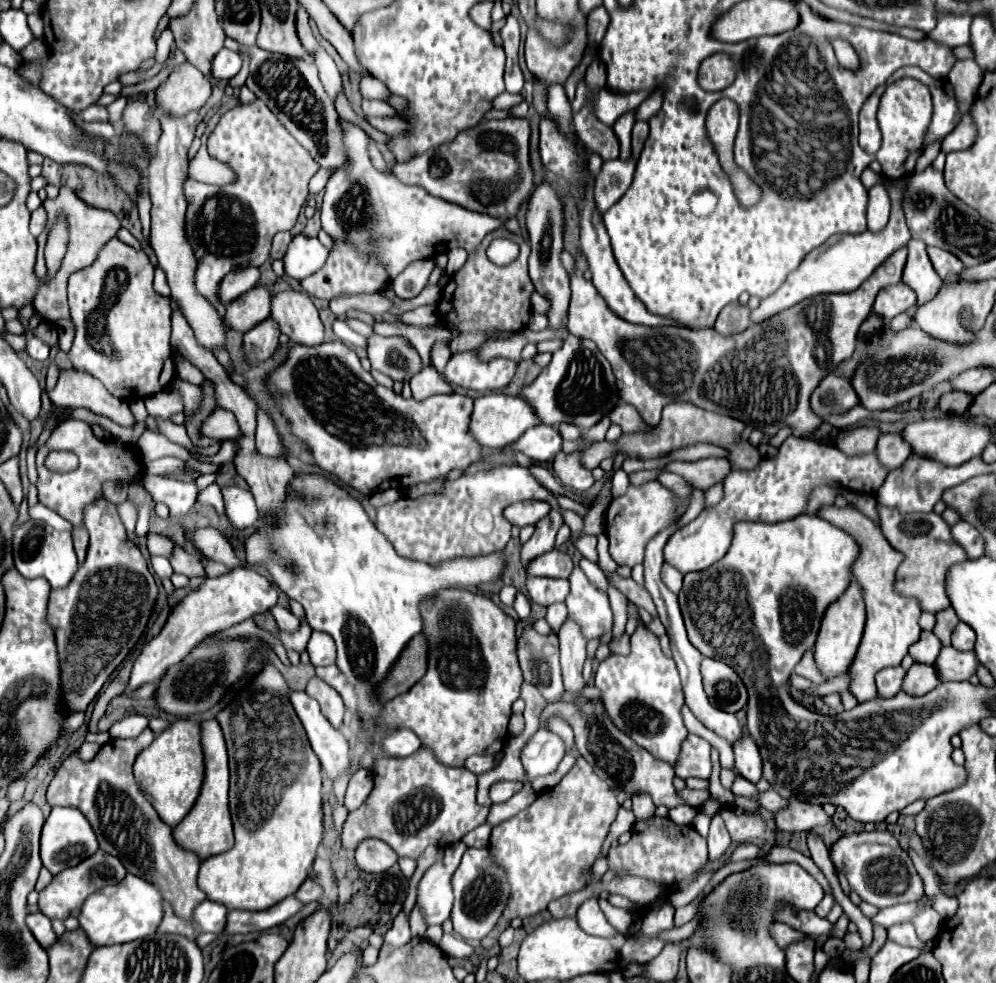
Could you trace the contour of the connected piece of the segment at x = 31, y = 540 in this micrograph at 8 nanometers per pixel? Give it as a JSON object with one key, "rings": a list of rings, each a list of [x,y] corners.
{"rings":[[[30,519],[16,529],[16,535],[14,535],[14,563],[16,563],[16,569],[28,579],[44,577],[44,579],[48,579],[52,589],[66,587],[70,583],[72,575],[78,569],[76,553],[74,553],[74,547],[72,547],[72,535],[58,533],[52,527],[44,525],[42,521],[32,521]]]}

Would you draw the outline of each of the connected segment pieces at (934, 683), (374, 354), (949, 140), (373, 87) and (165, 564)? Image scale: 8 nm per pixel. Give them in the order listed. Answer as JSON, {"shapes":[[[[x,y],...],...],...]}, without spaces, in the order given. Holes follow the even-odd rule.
{"shapes":[[[[914,663],[904,677],[902,689],[910,695],[926,695],[932,689],[936,689],[938,685],[940,685],[940,677],[938,677],[934,665]]],[[[372,335],[368,339],[368,359],[372,369],[378,369],[400,382],[408,382],[421,371],[422,366],[416,349],[410,348],[402,337]],[[402,369],[406,372],[406,381],[402,381]]],[[[970,111],[964,115],[964,119],[958,123],[958,127],[942,141],[942,151],[950,153],[950,151],[960,151],[960,149],[968,149],[976,139],[976,125],[974,119],[970,115]]],[[[366,75],[362,81],[360,81],[360,93],[362,97],[368,97],[368,99],[380,99],[380,101],[386,101],[392,93],[388,91],[388,87],[382,85],[382,81],[376,81],[374,77]]],[[[152,557],[152,569],[156,571],[156,575],[158,575],[160,579],[170,577],[170,575],[174,573],[172,567],[170,567],[170,561],[168,561],[166,557]]]]}

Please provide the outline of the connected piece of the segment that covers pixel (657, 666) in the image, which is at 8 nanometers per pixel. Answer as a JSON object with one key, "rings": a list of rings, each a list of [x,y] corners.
{"rings":[[[640,623],[630,637],[630,653],[610,655],[600,663],[594,679],[600,689],[600,701],[616,727],[628,733],[636,745],[648,749],[656,759],[674,765],[680,753],[680,743],[688,735],[682,721],[684,693],[676,663],[662,653],[658,637]]]}

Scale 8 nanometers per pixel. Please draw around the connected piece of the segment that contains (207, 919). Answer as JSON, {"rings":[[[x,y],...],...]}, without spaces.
{"rings":[[[206,899],[194,911],[194,925],[200,929],[200,933],[222,933],[228,921],[226,917],[228,909],[224,905]]]}

